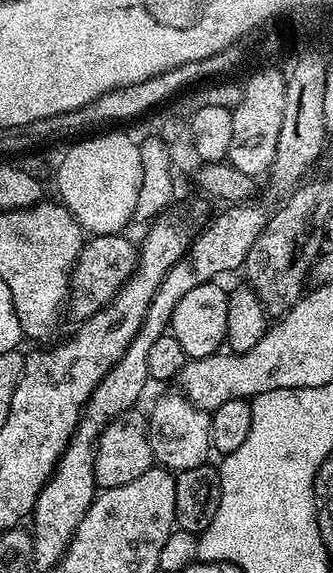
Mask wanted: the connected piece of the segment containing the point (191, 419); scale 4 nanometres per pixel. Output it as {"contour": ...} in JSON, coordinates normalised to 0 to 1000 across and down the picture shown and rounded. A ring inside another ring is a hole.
{"contour":[[[550,686],[492,688],[456,709],[450,721],[450,763],[456,768],[456,798],[495,820],[538,824],[559,817],[595,817],[628,805],[625,792],[640,791],[637,763],[631,761],[631,740],[637,724],[628,717],[595,710]]]}

